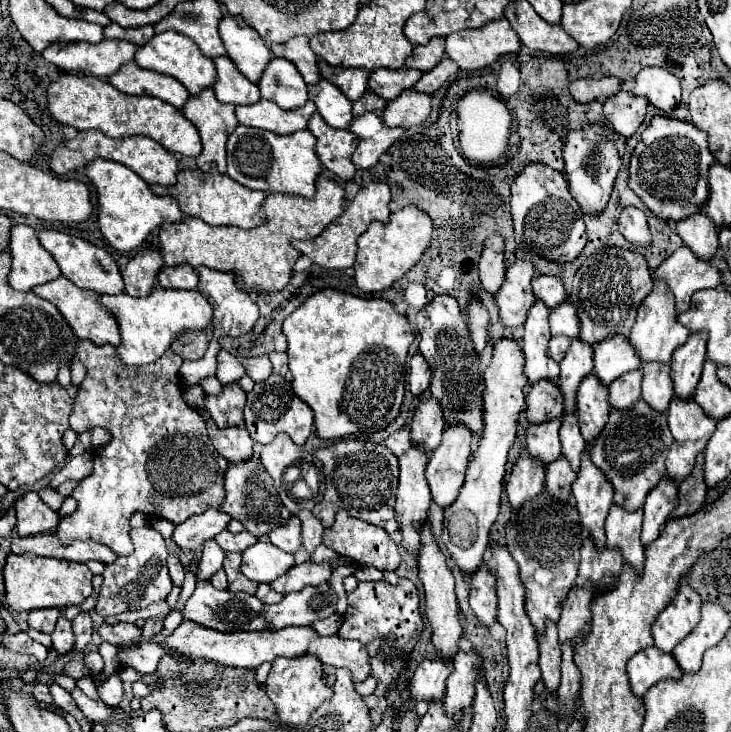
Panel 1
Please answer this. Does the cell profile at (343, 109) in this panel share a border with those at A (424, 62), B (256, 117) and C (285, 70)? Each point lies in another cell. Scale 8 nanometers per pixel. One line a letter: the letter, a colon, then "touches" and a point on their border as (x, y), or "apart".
A: apart
B: touches (314, 104)
C: touches (307, 92)

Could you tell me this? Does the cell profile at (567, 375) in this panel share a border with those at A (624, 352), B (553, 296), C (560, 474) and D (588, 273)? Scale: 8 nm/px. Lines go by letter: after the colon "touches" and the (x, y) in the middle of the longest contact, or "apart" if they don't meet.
A: touches (592, 360)
B: apart
C: apart
D: touches (585, 342)

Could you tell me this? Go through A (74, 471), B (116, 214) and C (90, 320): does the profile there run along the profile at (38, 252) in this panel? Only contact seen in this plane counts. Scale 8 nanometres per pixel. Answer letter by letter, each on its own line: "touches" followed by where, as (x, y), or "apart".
A: apart
B: apart
C: touches (46, 282)

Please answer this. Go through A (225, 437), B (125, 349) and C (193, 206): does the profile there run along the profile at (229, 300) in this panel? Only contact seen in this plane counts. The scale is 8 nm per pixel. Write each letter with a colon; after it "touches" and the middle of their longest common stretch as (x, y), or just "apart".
A: apart
B: touches (208, 303)
C: apart

